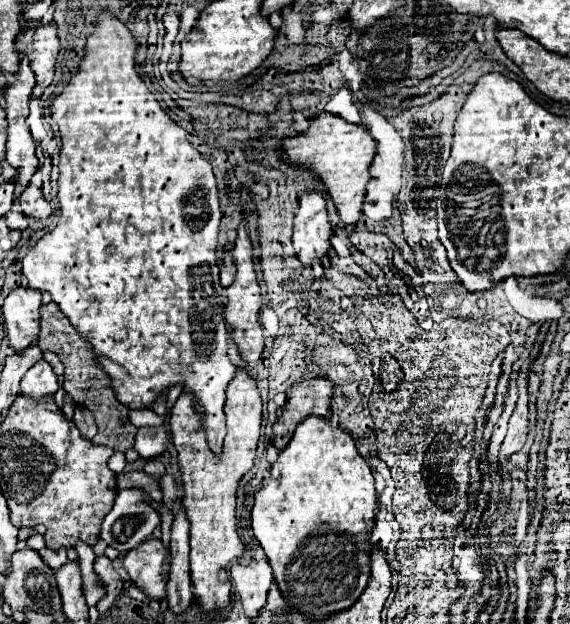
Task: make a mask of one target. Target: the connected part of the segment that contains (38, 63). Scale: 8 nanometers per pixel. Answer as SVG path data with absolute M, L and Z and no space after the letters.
M25 21L29 25L29 33L23 37L21 45L17 45L21 55L27 55L31 61L31 69L37 77L39 87L47 87L53 81L55 61L59 53L59 37L57 25L43 21Z

